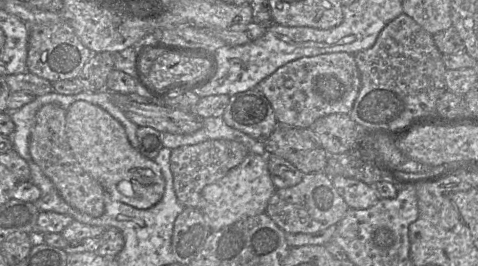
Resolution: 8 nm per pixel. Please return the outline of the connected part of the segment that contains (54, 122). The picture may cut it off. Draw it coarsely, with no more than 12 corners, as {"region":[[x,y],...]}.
{"region":[[55,103],[31,127],[32,160],[71,207],[105,211],[104,189],[81,168]]}

